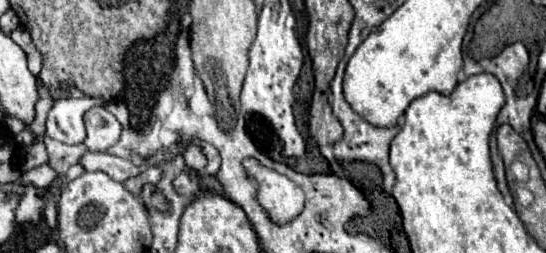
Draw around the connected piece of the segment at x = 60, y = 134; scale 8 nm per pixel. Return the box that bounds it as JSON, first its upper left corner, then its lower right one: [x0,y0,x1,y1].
[45,98,106,144]

